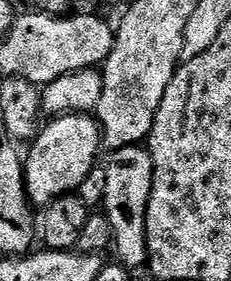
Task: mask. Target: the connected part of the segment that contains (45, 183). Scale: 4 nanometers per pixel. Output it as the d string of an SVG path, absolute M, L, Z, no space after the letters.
M80 112L78 114L60 114L52 117L51 122L42 127L37 137L30 143L29 149L25 154L25 165L23 168L23 182L27 185L27 196L31 199L31 205L35 208L48 206L49 203L55 202L61 196L76 193L81 184L81 180L85 180L85 176L89 176L89 172L96 169L97 162L95 157L101 151L101 131L99 123L90 113Z

